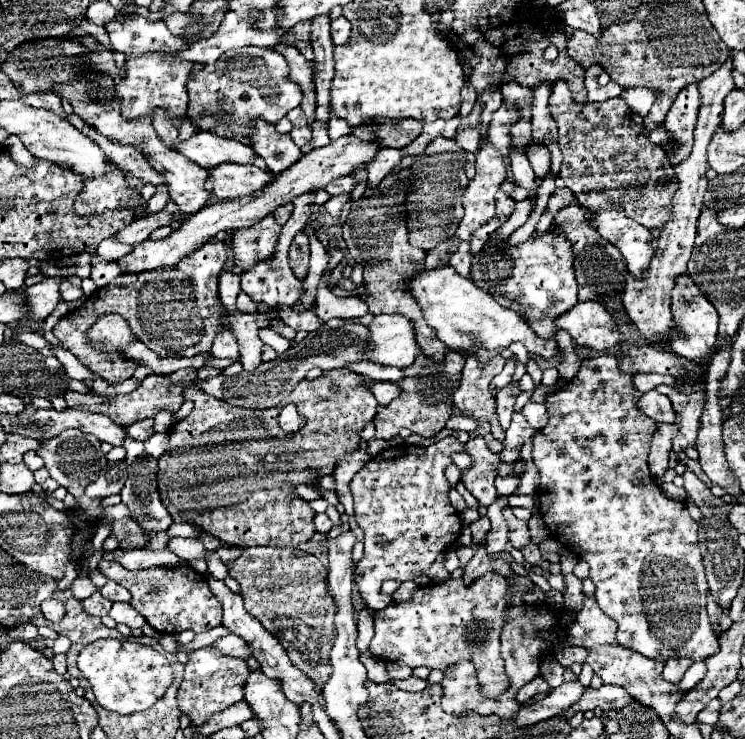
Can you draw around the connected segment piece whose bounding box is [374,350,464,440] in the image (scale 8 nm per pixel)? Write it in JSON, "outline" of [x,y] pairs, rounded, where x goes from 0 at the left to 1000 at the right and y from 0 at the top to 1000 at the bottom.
{"outline":[[[566,474],[558,482],[556,493],[545,498],[542,512],[534,517],[540,522],[540,533],[529,539],[521,549],[510,549],[505,558],[505,593],[523,595],[534,590],[534,582],[548,579],[564,590],[583,590],[607,563],[607,533],[617,520],[617,503],[623,495],[623,484],[617,476],[601,476],[596,493],[583,493]]]}

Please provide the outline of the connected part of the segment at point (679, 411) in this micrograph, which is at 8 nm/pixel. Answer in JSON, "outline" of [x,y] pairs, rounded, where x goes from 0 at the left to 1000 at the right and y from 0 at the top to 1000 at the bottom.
{"outline":[[[883,522],[881,525],[889,533],[897,533],[897,539],[905,547],[907,563],[910,563],[910,590],[905,593],[902,609],[907,614],[918,612],[923,604],[932,604],[937,582],[940,582],[940,560],[942,560],[942,544],[945,544],[945,525],[937,522],[926,536],[902,528],[899,522]]]}

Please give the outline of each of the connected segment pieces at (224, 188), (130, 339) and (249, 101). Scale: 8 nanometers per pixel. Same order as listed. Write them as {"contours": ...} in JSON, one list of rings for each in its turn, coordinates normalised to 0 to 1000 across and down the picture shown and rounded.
{"contours":[[[[295,222],[282,230],[277,257],[295,271],[317,271],[322,265],[338,265],[352,260],[368,235],[336,222]]],[[[140,425],[140,428],[132,428],[132,433],[123,438],[123,444],[115,449],[123,471],[134,474],[134,476],[158,476],[164,479],[166,484],[183,490],[185,495],[199,495],[204,501],[204,506],[228,506],[228,503],[236,503],[242,498],[271,498],[277,493],[277,484],[282,479],[266,479],[260,484],[215,484],[212,479],[207,479],[201,471],[196,471],[188,460],[183,460],[183,455],[177,455],[177,447],[172,444],[172,436],[161,428],[161,425]]],[[[319,65],[295,76],[290,87],[260,87],[252,108],[252,162],[268,179],[285,179],[295,187],[336,184],[344,162],[370,168],[392,146],[403,143],[405,124],[387,108],[387,87],[368,65]]]]}

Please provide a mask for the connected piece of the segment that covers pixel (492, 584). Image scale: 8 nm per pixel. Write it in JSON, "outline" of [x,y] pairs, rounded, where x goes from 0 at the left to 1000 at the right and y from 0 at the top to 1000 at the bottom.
{"outline":[[[655,774],[634,790],[623,790],[612,782],[561,796],[553,812],[523,817],[515,825],[502,828],[505,858],[497,869],[497,882],[505,890],[534,893],[550,904],[572,901],[593,909],[617,893],[631,893],[639,904],[644,936],[655,945],[666,945],[682,934],[682,915],[671,888],[679,801],[679,782],[666,774]]]}

